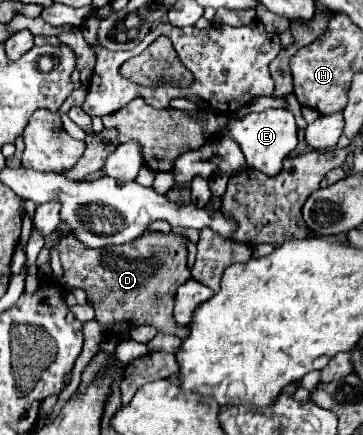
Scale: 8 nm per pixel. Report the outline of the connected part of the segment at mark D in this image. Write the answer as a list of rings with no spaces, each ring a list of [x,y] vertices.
[[[145,232],[127,246],[87,248],[73,234],[65,234],[57,244],[65,272],[61,282],[87,292],[87,304],[95,310],[95,320],[103,326],[121,324],[125,330],[153,326],[163,334],[181,338],[185,336],[185,328],[173,324],[173,298],[177,286],[191,276],[187,268],[187,244],[187,238],[173,232]]]

